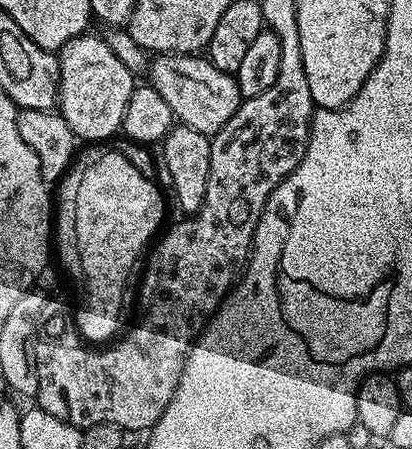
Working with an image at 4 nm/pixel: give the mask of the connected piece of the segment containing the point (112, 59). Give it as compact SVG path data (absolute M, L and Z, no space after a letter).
M86 31L59 50L57 105L74 138L105 141L113 132L116 134L120 130L127 103L135 88L135 74L119 63L119 55L107 47L104 36L92 37L91 34Z

